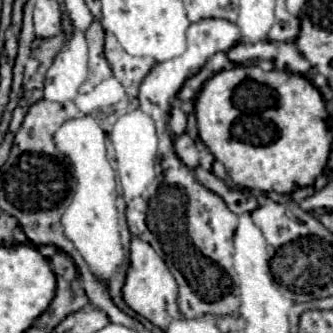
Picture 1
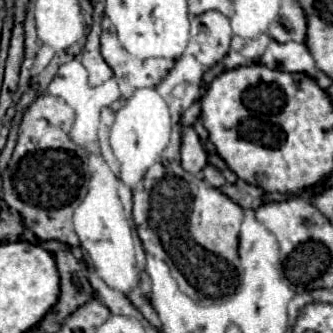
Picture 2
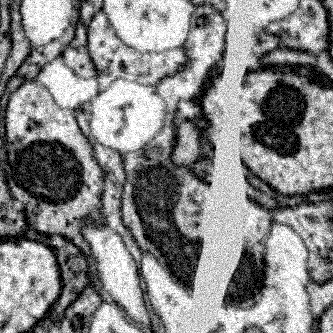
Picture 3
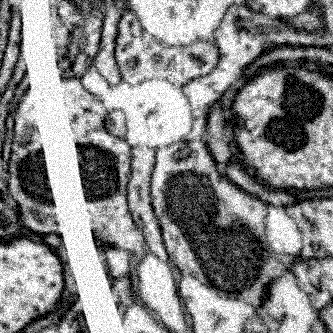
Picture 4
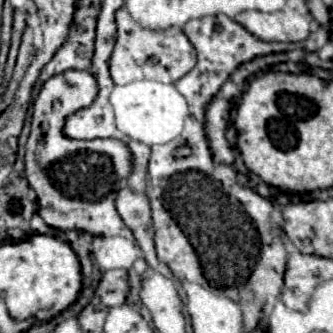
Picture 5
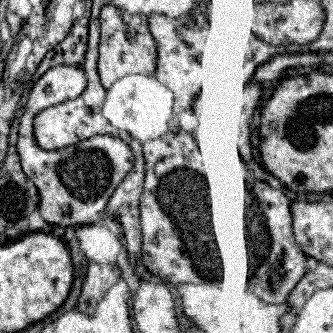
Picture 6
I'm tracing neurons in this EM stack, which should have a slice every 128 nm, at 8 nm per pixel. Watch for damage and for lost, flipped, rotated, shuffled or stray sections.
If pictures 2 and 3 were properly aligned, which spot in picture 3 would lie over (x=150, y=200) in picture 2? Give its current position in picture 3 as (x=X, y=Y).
(x=132, y=195)

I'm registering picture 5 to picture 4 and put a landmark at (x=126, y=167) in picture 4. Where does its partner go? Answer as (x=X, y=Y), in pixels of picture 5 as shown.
(x=115, y=168)

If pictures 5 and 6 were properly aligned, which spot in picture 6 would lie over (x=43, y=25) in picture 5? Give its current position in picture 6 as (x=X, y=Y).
(x=34, y=25)

